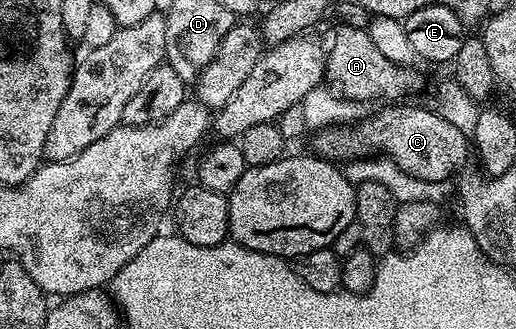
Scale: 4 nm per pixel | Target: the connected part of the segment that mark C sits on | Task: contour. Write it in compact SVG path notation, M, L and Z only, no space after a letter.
M407 105L384 106L387 107L384 111L377 112L372 119L364 118L354 126L324 128L314 136L314 150L323 157L335 157L335 154L367 157L372 154L370 151L377 151L373 153L390 159L413 178L446 184L450 175L458 176L468 166L469 137L439 116L434 109L426 111L423 107L403 106Z

